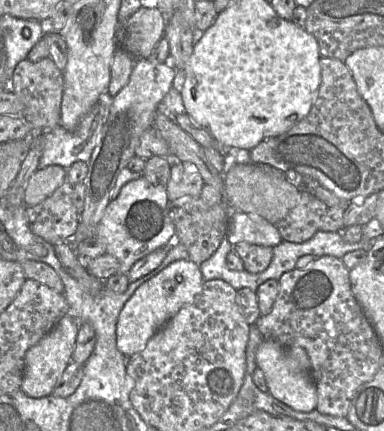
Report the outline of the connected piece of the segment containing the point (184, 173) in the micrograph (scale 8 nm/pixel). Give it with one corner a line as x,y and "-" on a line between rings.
189,162
175,163
170,167
170,178
166,187
169,201
185,195
201,196
205,184
197,167

